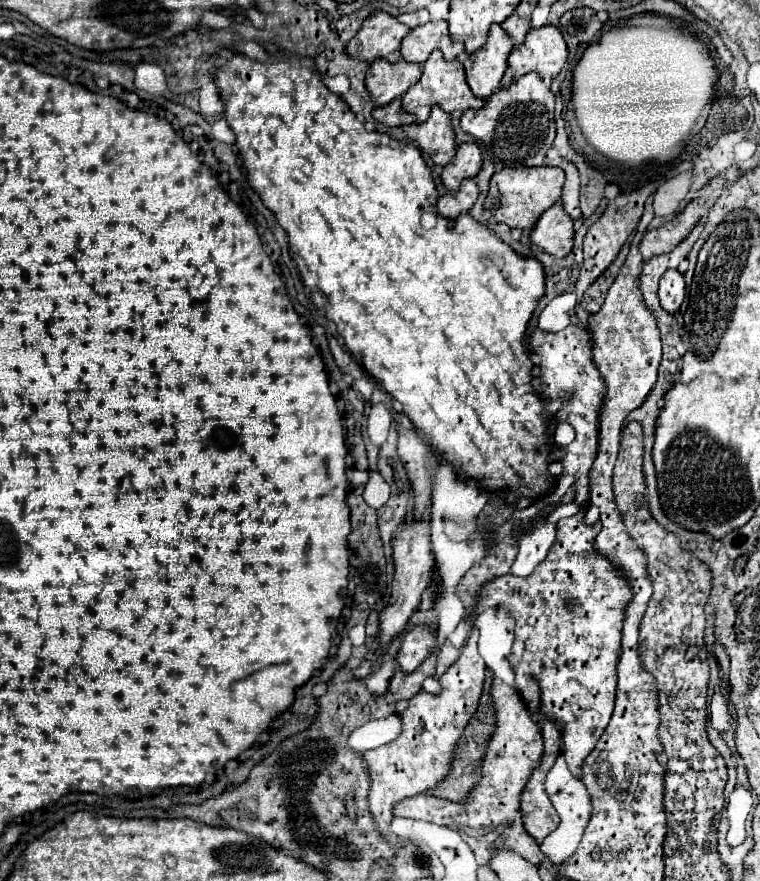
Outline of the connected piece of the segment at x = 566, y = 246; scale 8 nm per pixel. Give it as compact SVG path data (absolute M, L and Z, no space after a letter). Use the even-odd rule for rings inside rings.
M555 204L541 216L531 232L531 244L545 250L553 258L565 258L573 248L573 220Z

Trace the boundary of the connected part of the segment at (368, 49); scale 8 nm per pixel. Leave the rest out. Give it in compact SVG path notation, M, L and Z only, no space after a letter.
M377 10L365 18L357 36L347 44L347 52L353 60L369 64L379 58L397 62L401 60L399 44L407 32L409 28L405 28L391 14Z

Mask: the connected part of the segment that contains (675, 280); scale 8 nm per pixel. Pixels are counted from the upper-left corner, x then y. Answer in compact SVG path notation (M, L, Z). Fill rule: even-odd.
M677 270L665 272L665 276L661 276L661 280L659 280L661 308L667 310L669 314L675 314L679 310L679 306L683 304L683 298L685 298L683 276Z

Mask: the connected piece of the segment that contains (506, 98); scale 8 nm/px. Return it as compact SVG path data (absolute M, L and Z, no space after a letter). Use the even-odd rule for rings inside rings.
M529 72L521 80L513 82L509 88L497 90L483 108L467 110L461 118L461 130L471 134L481 146L483 154L497 168L517 168L517 166L543 166L547 150L555 138L553 120L555 96L545 86L545 82Z

